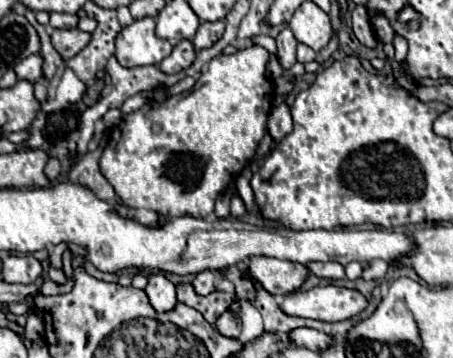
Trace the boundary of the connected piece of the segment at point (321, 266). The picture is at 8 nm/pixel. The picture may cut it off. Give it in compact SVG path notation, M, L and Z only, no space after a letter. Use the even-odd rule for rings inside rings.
M308 262L306 266L308 266L308 270L310 270L312 274L316 274L318 278L340 280L340 278L346 276L342 264L338 264L338 262Z

